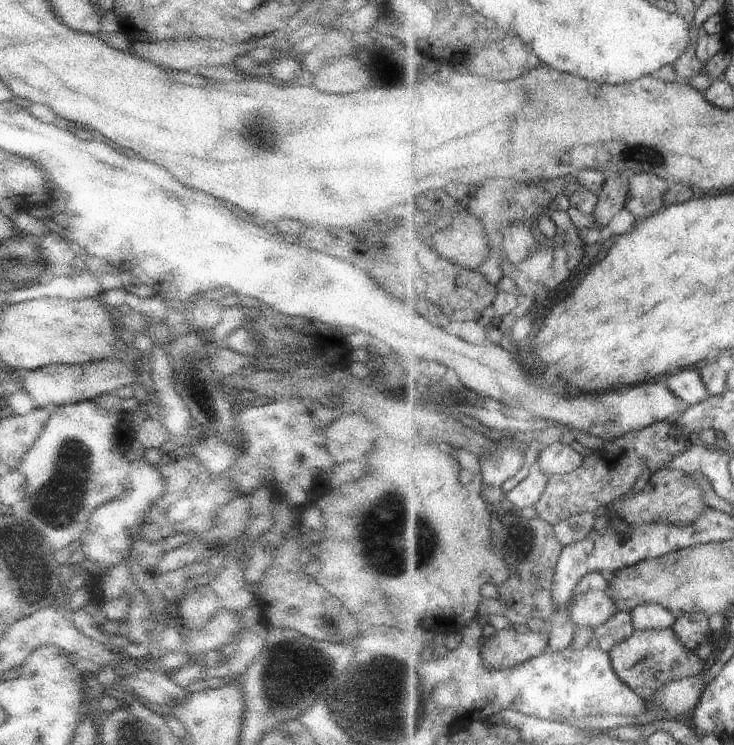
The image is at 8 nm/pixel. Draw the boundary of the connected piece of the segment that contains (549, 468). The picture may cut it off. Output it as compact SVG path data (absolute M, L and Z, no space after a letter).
M553 442L541 452L538 464L540 471L551 476L577 470L583 464L583 458L570 444Z

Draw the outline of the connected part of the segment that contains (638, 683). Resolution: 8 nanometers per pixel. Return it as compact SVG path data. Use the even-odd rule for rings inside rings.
M672 628L636 630L627 640L609 650L615 674L627 686L631 686L646 702L653 702L655 696L677 680L685 680L704 673L712 660L699 658L695 651L685 648Z

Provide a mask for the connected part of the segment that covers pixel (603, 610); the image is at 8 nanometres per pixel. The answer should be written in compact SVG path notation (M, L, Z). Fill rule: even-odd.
M591 589L577 596L573 604L572 620L579 627L595 628L610 620L615 613L613 598L602 589Z

